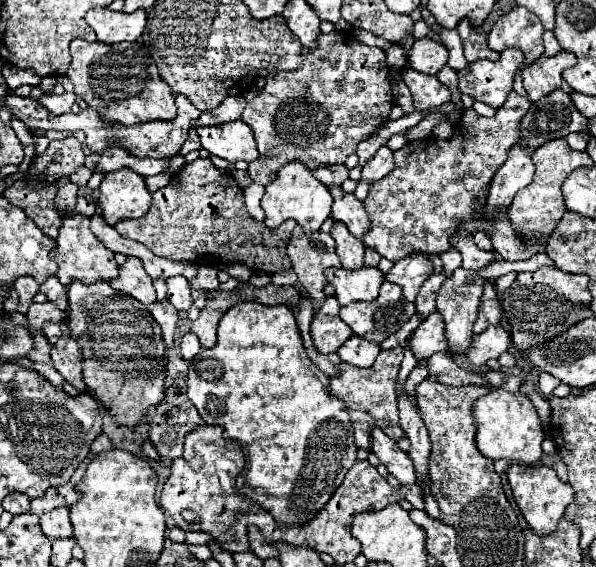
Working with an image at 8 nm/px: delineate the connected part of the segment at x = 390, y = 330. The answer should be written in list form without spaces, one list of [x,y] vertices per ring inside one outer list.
[[[384,282],[374,302],[354,302],[340,308],[340,318],[354,330],[356,336],[382,344],[416,312],[412,302],[402,298],[402,288]]]

